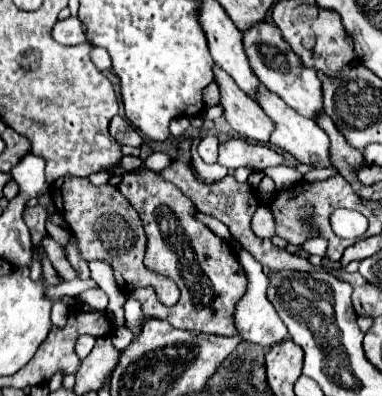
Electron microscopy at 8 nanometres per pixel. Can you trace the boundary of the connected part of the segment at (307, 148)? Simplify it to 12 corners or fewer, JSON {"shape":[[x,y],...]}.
{"shape":[[261,86],[255,102],[275,130],[273,146],[303,164],[331,166],[329,138]]}

